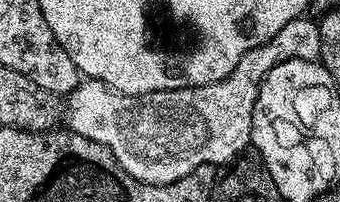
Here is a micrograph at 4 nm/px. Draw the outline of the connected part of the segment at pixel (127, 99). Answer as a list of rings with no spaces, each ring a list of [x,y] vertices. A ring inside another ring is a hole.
[[[298,18],[287,22],[275,38],[271,38],[263,46],[255,46],[223,78],[207,86],[194,88],[176,88],[175,90],[159,90],[142,96],[132,96],[108,88],[103,82],[82,79],[74,92],[67,97],[67,128],[75,134],[83,134],[83,138],[91,138],[107,150],[131,174],[131,178],[143,181],[144,184],[170,184],[187,174],[191,174],[201,164],[224,166],[230,160],[242,155],[250,147],[251,114],[255,110],[255,98],[259,94],[259,86],[263,78],[279,62],[288,60],[317,60],[320,57],[320,30],[318,21]]]

